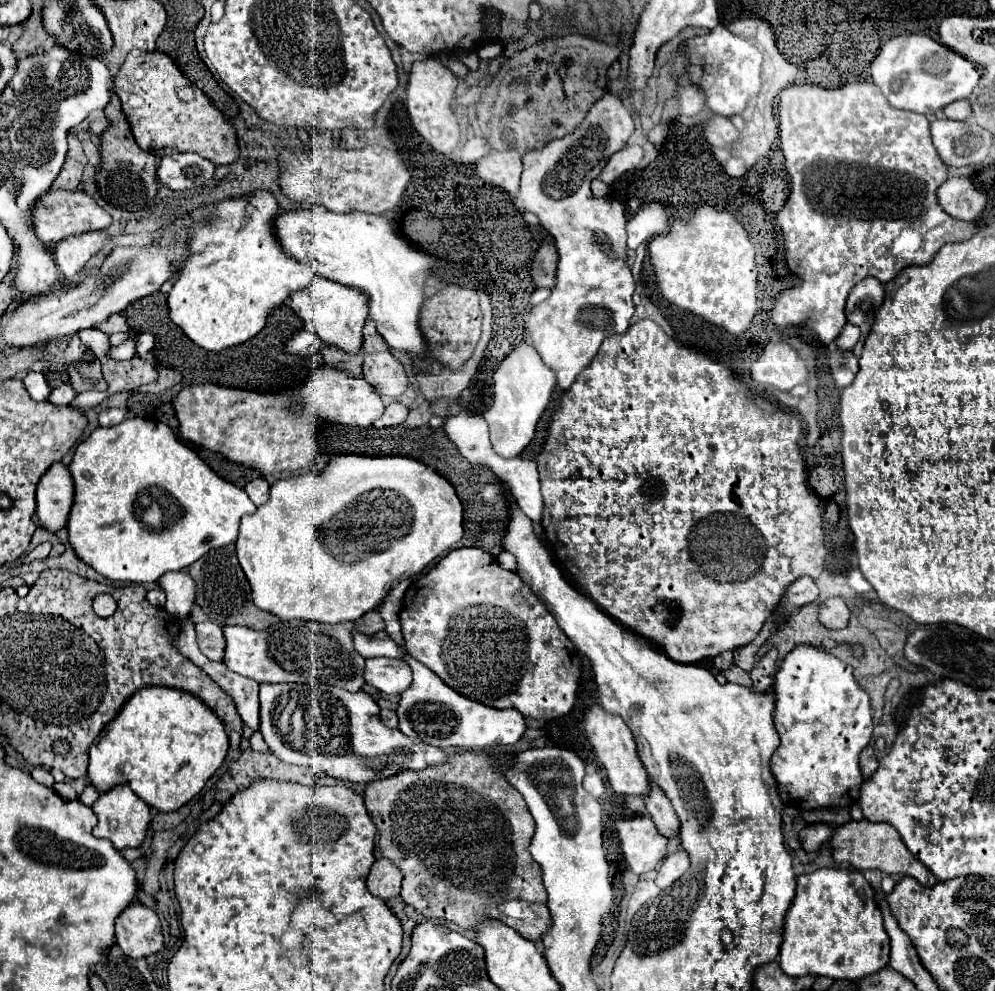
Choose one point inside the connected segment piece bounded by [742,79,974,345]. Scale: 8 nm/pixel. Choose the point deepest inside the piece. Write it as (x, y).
(862, 170)

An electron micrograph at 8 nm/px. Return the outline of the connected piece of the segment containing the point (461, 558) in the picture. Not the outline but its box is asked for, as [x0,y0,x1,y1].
[400,547,581,719]

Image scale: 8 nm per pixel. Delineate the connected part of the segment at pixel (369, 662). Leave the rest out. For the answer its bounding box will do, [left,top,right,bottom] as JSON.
[364,657,412,695]

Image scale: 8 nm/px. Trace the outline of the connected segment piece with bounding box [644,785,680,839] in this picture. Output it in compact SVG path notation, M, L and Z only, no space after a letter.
M652 785L652 793L648 797L644 797L644 803L652 815L652 821L656 823L660 835L664 835L666 839L676 837L680 831L680 821L668 801L668 797L664 797L664 793L660 793L660 789L656 789Z

